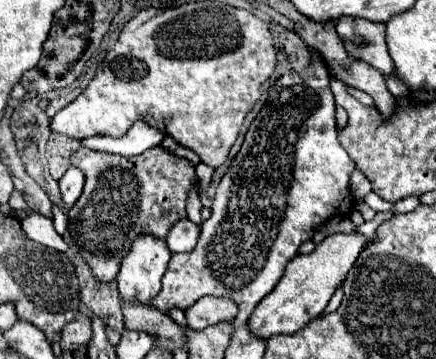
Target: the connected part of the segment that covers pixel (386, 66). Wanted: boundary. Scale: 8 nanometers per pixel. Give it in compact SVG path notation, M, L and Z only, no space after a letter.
M342 16L336 24L336 30L352 58L372 64L384 76L394 72L394 62L386 48L386 30L382 22Z

